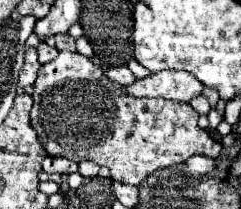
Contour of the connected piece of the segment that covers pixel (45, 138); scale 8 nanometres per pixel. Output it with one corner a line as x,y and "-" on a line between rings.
59,51
59,55
41,65
37,81
33,83
33,109
31,109
31,127
37,131
39,143
49,157
65,157
69,161
93,161
99,167
109,167
111,179
139,187
149,173
179,165
185,157
193,153
205,153
207,157
219,157
223,145
207,135
205,129
197,125
199,113
189,103
167,101
167,99
141,99
131,97
121,89
119,83
111,81
97,65
91,63
85,55
73,51

